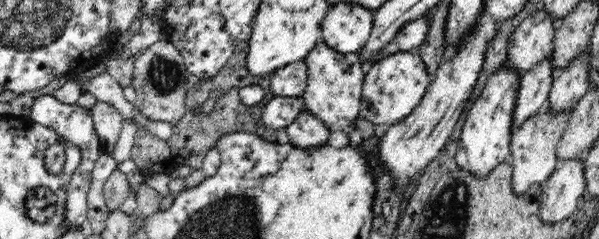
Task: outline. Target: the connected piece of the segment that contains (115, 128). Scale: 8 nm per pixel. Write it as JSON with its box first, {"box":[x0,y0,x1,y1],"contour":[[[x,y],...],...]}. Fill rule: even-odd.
{"box":[91,101,123,154],"contour":[[[98,101],[91,109],[94,131],[106,154],[113,154],[115,144],[123,127],[123,116],[106,102]]]}

